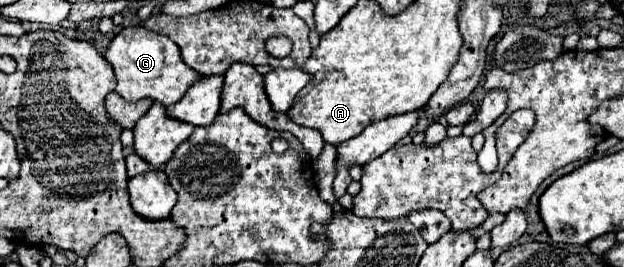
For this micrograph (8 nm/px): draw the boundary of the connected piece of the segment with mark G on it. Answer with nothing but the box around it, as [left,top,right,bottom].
[104,27,200,107]

